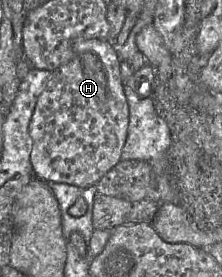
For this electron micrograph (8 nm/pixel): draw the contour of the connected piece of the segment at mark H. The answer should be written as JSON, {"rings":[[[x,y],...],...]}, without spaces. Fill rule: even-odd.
{"rings":[[[76,38],[74,57],[52,72],[38,98],[29,133],[33,141],[30,161],[34,177],[47,183],[58,182],[87,188],[97,184],[121,161],[130,122],[129,105],[121,76],[121,59],[113,42],[100,39]]]}

